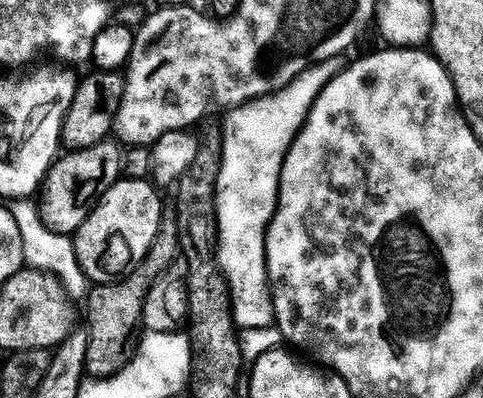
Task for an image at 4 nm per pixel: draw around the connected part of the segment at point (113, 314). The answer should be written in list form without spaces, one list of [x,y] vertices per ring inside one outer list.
[[[173,223],[162,224],[158,229],[151,247],[120,279],[108,283],[97,283],[89,293],[89,346],[86,347],[84,368],[89,368],[88,376],[93,379],[112,377],[119,364],[126,358],[125,348],[133,337],[133,332],[142,324],[144,301],[152,285],[170,266],[178,260],[177,226]]]

